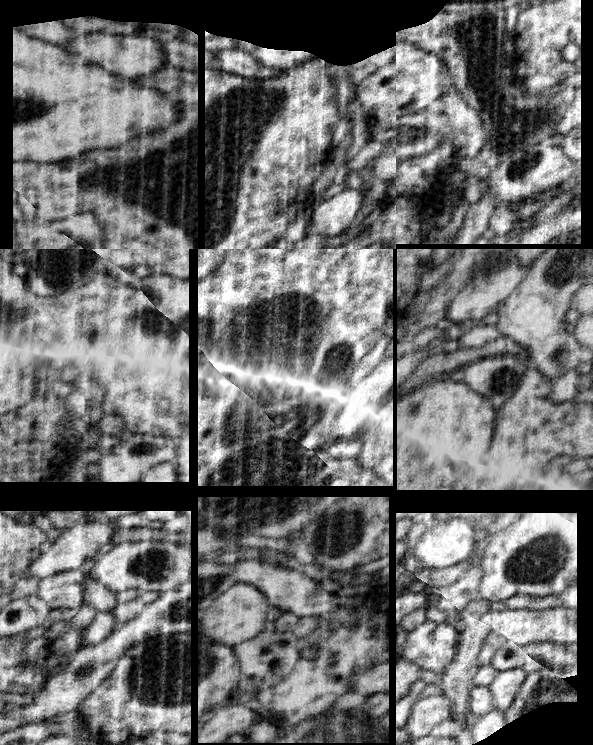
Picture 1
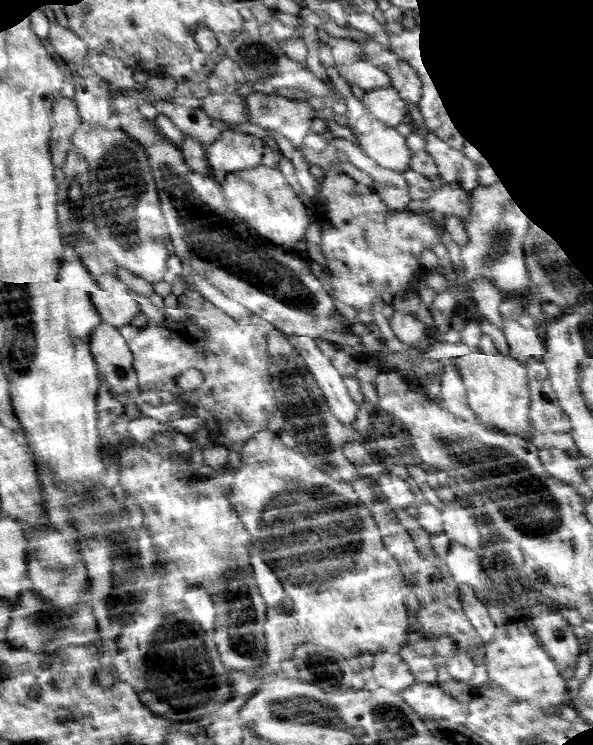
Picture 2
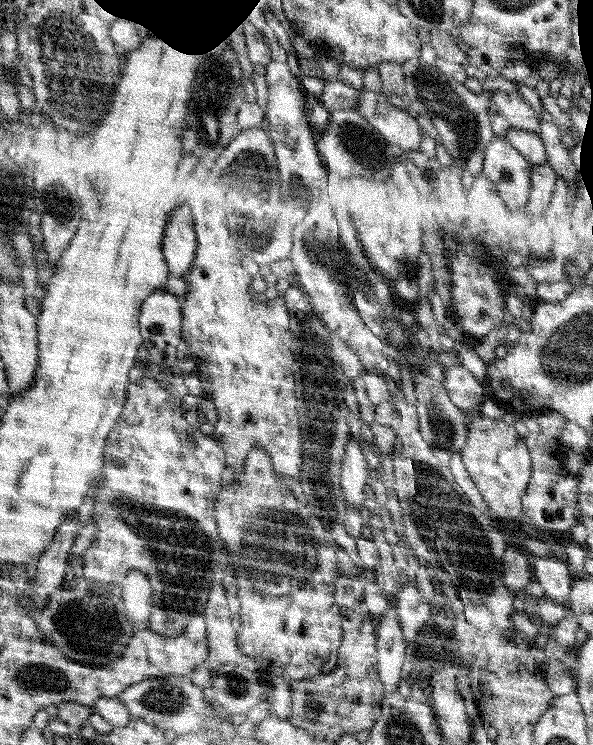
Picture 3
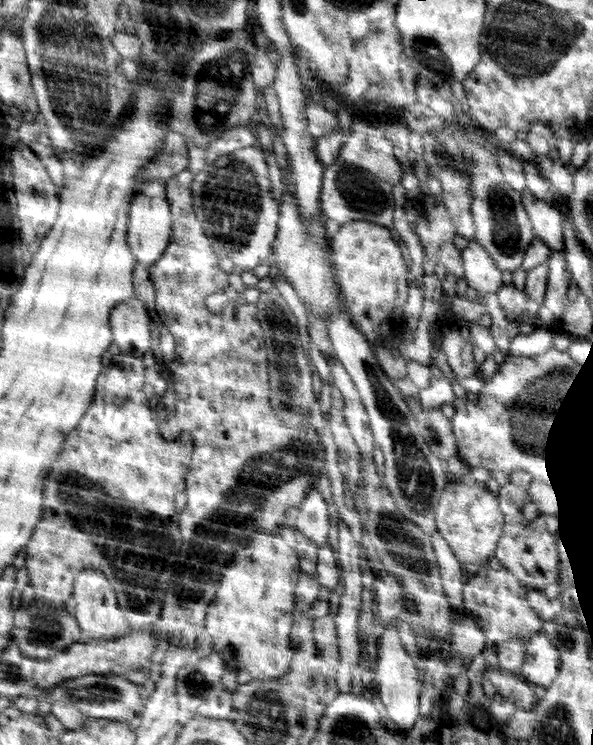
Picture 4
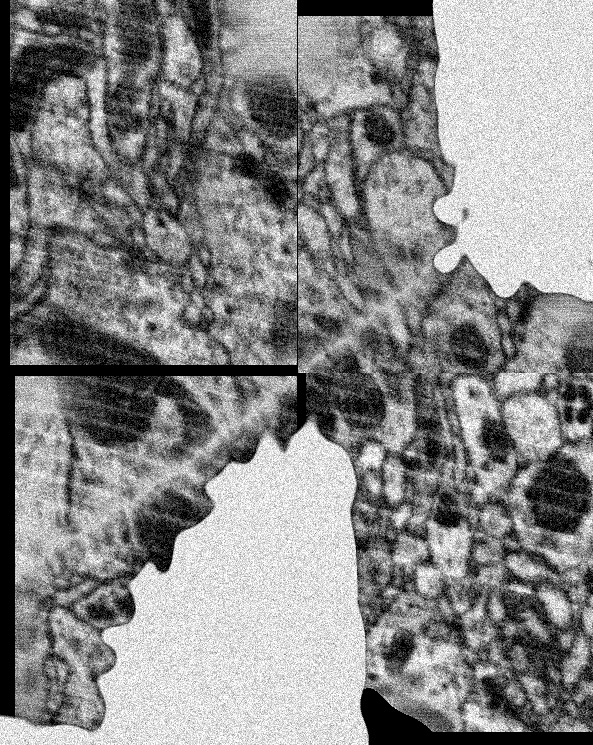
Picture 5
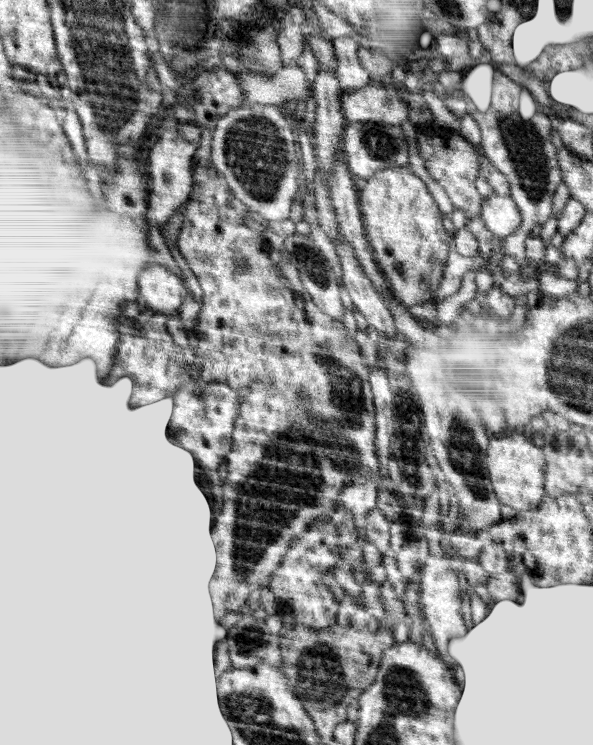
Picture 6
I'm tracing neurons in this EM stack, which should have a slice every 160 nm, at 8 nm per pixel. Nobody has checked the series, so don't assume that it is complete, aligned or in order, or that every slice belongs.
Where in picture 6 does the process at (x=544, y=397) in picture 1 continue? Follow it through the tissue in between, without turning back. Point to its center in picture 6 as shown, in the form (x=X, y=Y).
(x=456, y=170)

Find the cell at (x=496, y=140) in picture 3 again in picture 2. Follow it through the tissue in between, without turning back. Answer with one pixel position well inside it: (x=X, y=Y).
(x=386, y=105)

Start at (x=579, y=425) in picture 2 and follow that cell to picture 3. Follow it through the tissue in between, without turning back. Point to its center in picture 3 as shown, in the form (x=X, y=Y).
(x=551, y=573)

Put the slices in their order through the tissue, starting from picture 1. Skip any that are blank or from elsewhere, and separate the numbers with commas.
1, 5, 6, 4, 3, 2

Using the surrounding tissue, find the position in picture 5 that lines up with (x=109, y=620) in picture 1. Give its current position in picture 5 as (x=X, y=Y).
(x=495, y=551)

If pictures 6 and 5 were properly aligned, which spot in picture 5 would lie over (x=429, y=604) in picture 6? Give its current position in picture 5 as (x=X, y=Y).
(x=438, y=550)

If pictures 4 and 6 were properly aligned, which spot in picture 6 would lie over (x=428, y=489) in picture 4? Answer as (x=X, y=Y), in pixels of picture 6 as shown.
(x=472, y=436)

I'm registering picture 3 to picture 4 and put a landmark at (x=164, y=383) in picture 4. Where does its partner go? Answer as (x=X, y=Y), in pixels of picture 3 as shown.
(x=195, y=381)

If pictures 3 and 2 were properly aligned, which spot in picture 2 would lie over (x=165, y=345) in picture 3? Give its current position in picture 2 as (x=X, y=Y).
(x=126, y=386)

